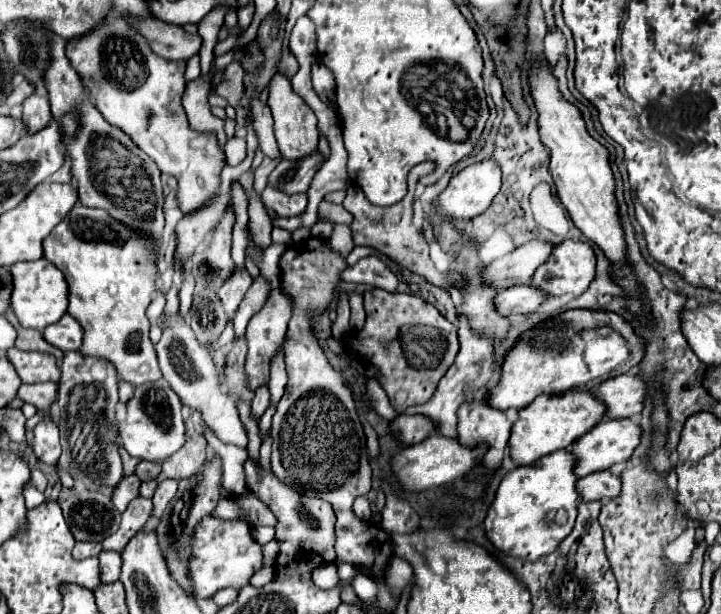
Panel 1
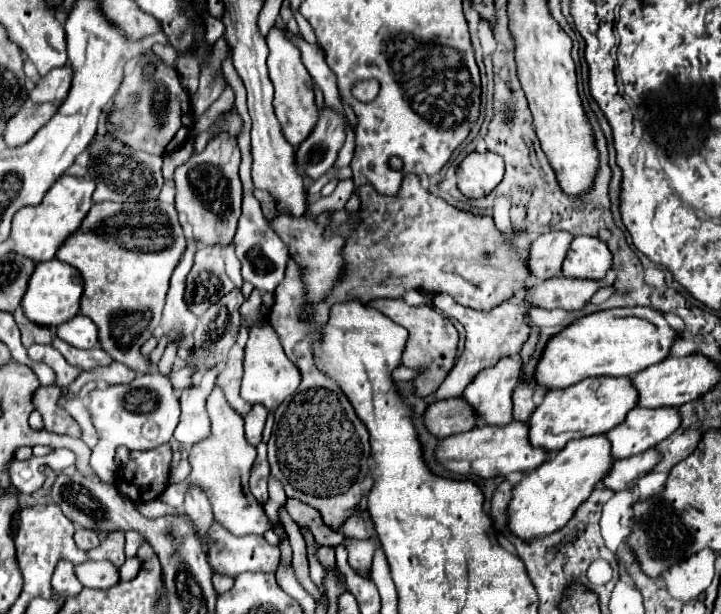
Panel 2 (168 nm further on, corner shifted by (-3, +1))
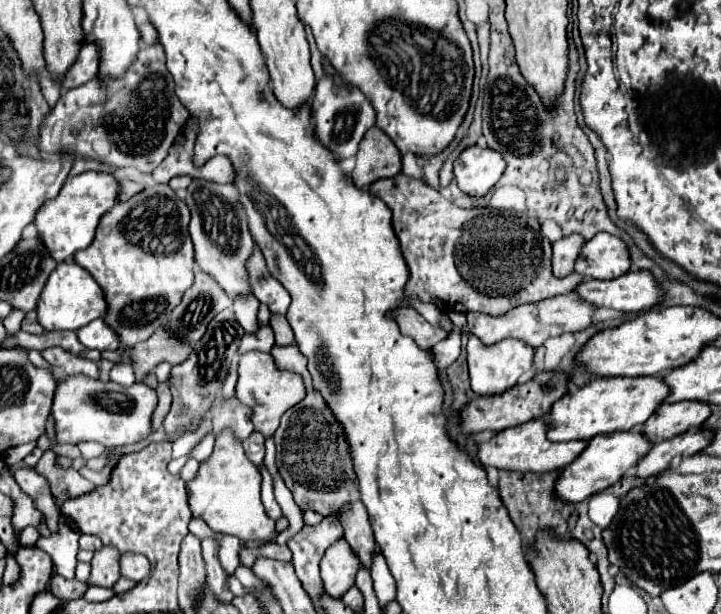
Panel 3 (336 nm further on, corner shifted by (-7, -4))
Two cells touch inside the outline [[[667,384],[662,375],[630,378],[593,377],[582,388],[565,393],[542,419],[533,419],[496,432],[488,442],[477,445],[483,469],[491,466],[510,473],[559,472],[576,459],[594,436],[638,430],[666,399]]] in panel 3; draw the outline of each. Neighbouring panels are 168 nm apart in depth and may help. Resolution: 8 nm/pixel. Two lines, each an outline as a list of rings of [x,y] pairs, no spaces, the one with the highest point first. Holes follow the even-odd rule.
[[[662,375],[630,378],[593,377],[582,388],[573,393],[565,393],[554,402],[543,420],[547,424],[546,438],[551,442],[570,442],[582,440],[589,443],[591,438],[611,432],[638,430],[641,424],[653,414],[666,399],[667,384]]]
[[[533,419],[510,428],[504,428],[496,432],[488,442],[477,445],[477,455],[483,469],[491,466],[498,471],[510,473],[549,473],[559,472],[562,467],[568,466],[576,459],[584,449],[587,442],[571,440],[570,442],[551,442],[546,438],[547,424],[542,419]]]

